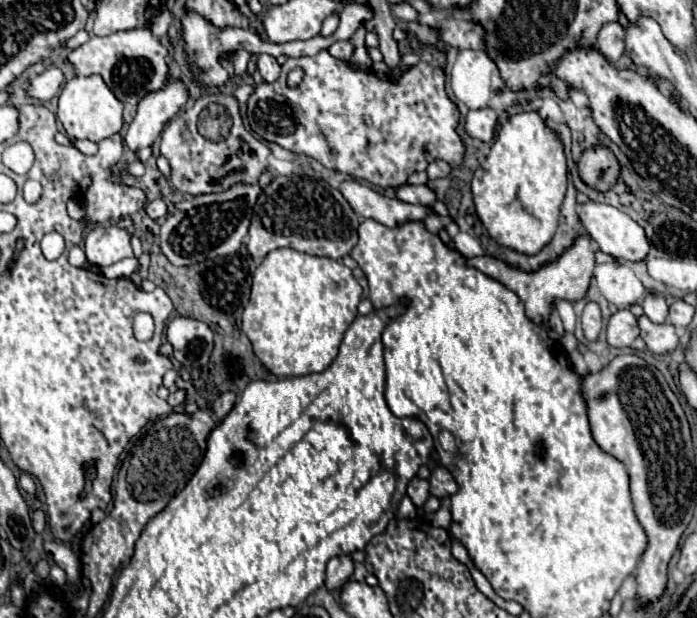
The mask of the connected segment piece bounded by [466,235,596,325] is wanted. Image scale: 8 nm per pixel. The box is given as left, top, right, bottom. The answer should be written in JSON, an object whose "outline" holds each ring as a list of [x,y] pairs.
{"outline":[[[578,235],[574,239],[574,243],[562,253],[558,255],[554,261],[544,263],[540,269],[536,271],[522,271],[518,267],[512,267],[496,257],[466,257],[466,265],[482,271],[484,275],[504,283],[504,285],[512,285],[512,291],[518,293],[518,297],[524,301],[526,305],[526,315],[532,323],[536,325],[546,325],[548,323],[548,315],[552,313],[552,307],[556,305],[556,301],[580,301],[586,297],[592,275],[594,275],[594,267],[596,267],[596,259],[594,259],[594,251],[590,249],[590,237],[588,235]]]}

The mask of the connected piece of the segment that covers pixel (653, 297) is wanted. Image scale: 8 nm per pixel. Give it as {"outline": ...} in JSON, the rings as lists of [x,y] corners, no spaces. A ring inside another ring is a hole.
{"outline":[[[648,293],[644,303],[642,303],[642,309],[646,313],[646,317],[652,321],[652,323],[666,323],[666,317],[668,317],[668,303],[662,295],[658,293]]]}

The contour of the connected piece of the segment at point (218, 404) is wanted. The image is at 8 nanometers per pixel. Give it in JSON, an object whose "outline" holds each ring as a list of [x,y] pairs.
{"outline":[[[224,393],[224,395],[220,395],[220,397],[212,403],[212,411],[214,411],[220,419],[224,419],[224,417],[232,411],[234,403],[236,403],[236,393]]]}

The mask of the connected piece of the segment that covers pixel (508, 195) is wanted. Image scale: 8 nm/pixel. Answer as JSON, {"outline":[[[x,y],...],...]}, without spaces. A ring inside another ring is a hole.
{"outline":[[[524,111],[508,117],[504,125],[500,125],[498,135],[490,147],[490,153],[482,161],[482,165],[474,171],[472,179],[472,195],[474,207],[492,235],[492,239],[504,247],[510,247],[520,253],[538,253],[554,235],[560,215],[560,205],[566,195],[568,171],[566,171],[566,155],[560,135],[548,127],[548,123],[540,117],[538,111]]]}

